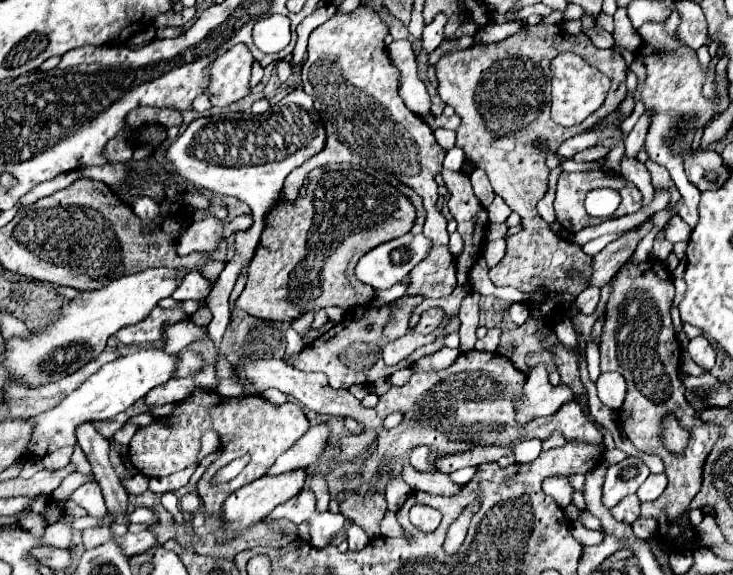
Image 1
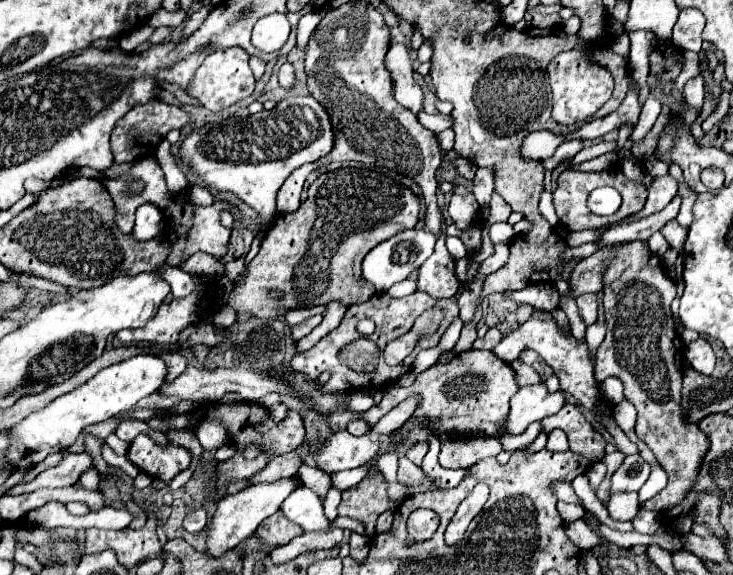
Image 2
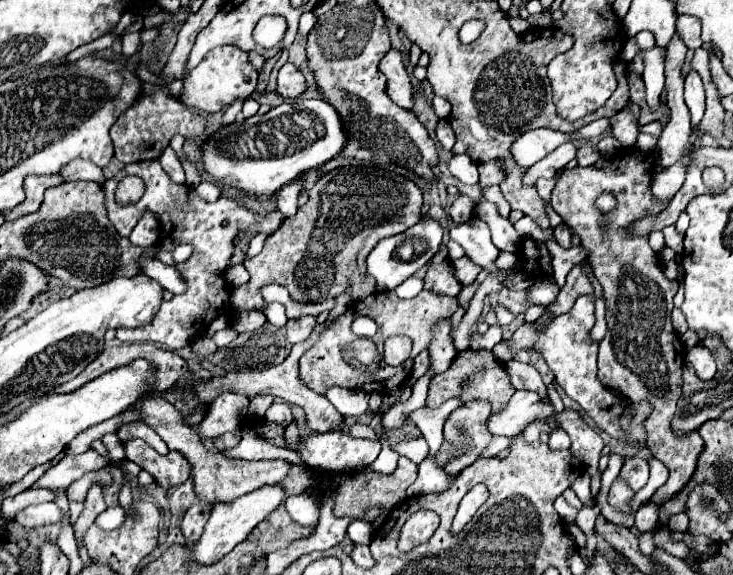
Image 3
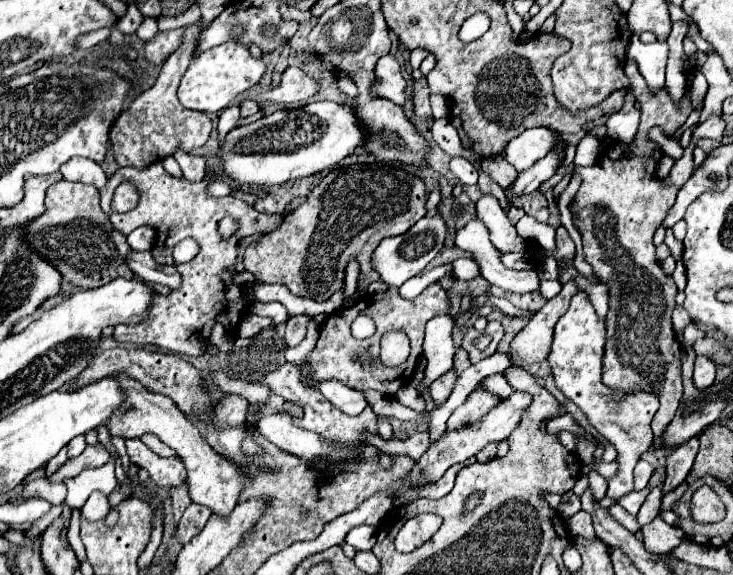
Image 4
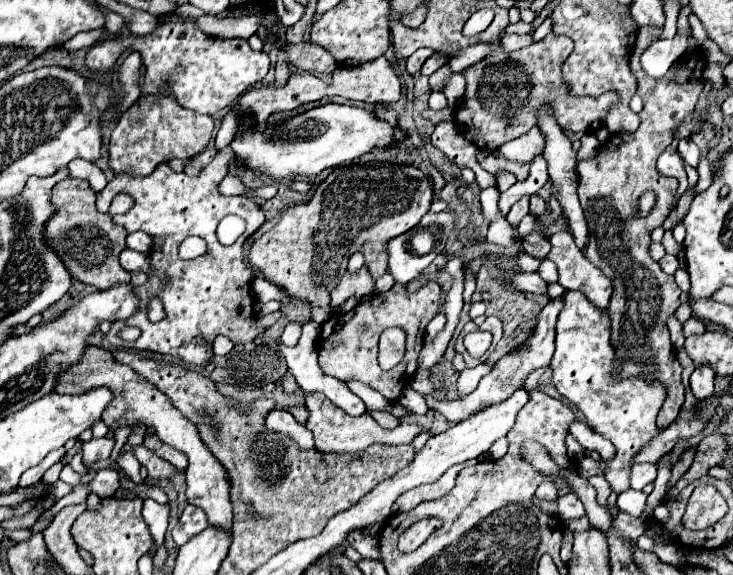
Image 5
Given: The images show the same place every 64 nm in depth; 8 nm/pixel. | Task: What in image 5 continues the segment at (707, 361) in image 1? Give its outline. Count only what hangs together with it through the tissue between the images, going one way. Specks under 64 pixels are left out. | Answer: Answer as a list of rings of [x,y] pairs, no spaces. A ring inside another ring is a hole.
[[[698,366],[690,376],[690,388],[696,398],[704,400],[714,394],[714,370],[710,366]]]

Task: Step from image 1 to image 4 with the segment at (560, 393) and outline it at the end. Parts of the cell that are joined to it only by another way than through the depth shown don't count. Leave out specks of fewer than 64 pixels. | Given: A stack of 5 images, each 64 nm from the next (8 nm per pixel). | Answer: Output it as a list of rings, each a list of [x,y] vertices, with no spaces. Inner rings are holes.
[[[514,392],[510,398],[506,398],[504,402],[500,402],[498,406],[494,406],[488,416],[478,424],[478,426],[462,426],[460,430],[454,430],[454,432],[446,432],[436,444],[430,444],[428,452],[416,462],[412,474],[408,476],[410,484],[416,486],[418,482],[422,482],[424,478],[430,478],[430,480],[440,480],[442,474],[456,462],[464,462],[468,460],[470,456],[476,456],[478,450],[482,450],[488,442],[492,440],[506,440],[520,424],[522,416],[526,414],[528,406],[532,404],[532,396],[528,392]]]

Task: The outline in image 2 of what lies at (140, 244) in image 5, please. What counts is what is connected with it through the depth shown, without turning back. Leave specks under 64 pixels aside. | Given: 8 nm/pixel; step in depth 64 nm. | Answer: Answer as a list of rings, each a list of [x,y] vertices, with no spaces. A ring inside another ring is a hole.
[[[142,204],[136,210],[136,226],[132,230],[136,240],[150,240],[164,232],[164,218],[162,212],[154,204]]]

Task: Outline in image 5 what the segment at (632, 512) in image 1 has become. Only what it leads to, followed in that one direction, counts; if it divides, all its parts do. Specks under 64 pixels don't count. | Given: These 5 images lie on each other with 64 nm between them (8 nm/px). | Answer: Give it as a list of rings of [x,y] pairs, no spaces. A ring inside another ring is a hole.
[[[570,290],[564,294],[564,310],[558,316],[558,324],[556,324],[556,352],[552,356],[550,368],[554,372],[554,386],[556,390],[568,398],[576,408],[582,410],[582,414],[586,416],[588,426],[598,432],[600,436],[604,436],[606,440],[610,440],[616,446],[616,456],[614,460],[608,462],[608,470],[606,470],[606,480],[612,488],[612,492],[620,494],[624,490],[630,488],[630,470],[632,470],[632,462],[634,456],[640,452],[640,448],[644,444],[648,444],[660,430],[656,428],[656,414],[664,402],[664,386],[660,382],[640,382],[638,378],[616,378],[612,376],[614,372],[614,350],[610,346],[610,318],[606,312],[598,310],[582,292],[578,290]]]

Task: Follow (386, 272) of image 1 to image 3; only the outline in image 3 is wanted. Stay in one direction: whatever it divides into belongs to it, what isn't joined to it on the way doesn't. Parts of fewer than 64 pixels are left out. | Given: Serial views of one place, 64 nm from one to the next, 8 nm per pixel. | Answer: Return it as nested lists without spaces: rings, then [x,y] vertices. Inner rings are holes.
[[[428,218],[424,222],[418,222],[416,226],[408,228],[402,234],[396,234],[392,238],[384,238],[376,244],[376,248],[368,254],[366,266],[368,274],[376,280],[378,290],[392,290],[398,284],[402,284],[406,278],[410,278],[416,270],[420,270],[424,264],[430,262],[430,258],[438,252],[438,246],[442,242],[442,228],[436,220]]]

